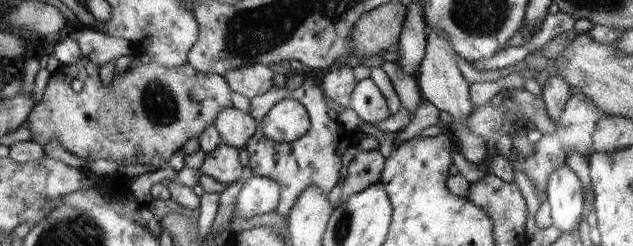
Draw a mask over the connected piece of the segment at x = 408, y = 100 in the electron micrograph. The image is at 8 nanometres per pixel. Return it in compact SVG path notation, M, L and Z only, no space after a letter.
M395 61L385 62L385 64L380 67L383 69L383 72L389 76L389 80L401 101L401 106L405 108L409 120L412 122L418 107L423 101L423 96L421 95L416 78L407 76L407 74L395 64Z

